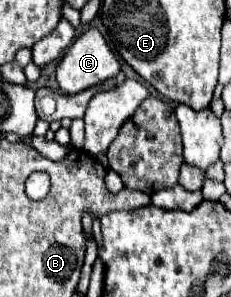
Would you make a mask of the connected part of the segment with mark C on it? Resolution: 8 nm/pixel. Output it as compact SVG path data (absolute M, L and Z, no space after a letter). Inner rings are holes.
M88 28L86 32L82 32L74 44L68 48L68 52L64 54L64 58L58 62L56 66L56 80L60 84L60 90L64 94L76 94L82 92L84 88L96 86L100 82L104 82L106 78L116 76L120 70L118 58L114 56L114 52L108 48L104 36L100 34L98 28Z

